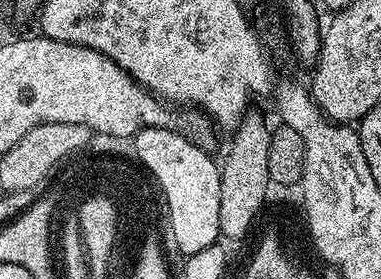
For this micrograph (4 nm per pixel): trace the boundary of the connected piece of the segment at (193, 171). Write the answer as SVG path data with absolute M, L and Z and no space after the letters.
M172 127L168 128L145 128L142 132L132 137L131 144L137 151L139 159L145 163L144 171L154 180L157 179L156 187L163 197L163 208L169 211L169 232L173 235L173 244L181 251L182 257L191 254L199 254L199 250L207 250L207 246L218 243L221 236L219 226L219 178L221 169L218 161L212 160L203 149L197 144L192 144L185 136L173 132Z

